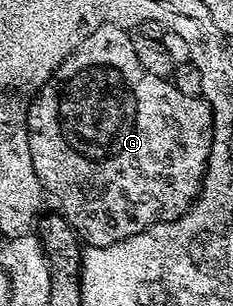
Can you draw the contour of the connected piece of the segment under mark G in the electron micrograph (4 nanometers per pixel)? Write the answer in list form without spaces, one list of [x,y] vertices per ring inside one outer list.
[[[114,23],[103,25],[99,29],[95,29],[95,33],[91,33],[87,37],[87,41],[83,41],[83,45],[79,45],[79,49],[75,49],[75,53],[71,53],[61,64],[59,69],[55,69],[55,73],[41,87],[39,94],[30,102],[29,112],[27,113],[27,145],[31,145],[31,165],[35,169],[35,177],[37,178],[40,190],[45,191],[49,195],[57,198],[60,214],[64,215],[66,221],[75,228],[78,236],[90,247],[106,247],[107,245],[115,245],[119,241],[123,241],[127,237],[135,237],[135,233],[143,233],[149,227],[154,227],[160,223],[167,221],[176,221],[183,213],[187,213],[189,208],[197,201],[198,195],[201,194],[201,184],[205,181],[205,170],[209,165],[209,154],[211,153],[211,145],[213,144],[213,110],[209,104],[208,98],[201,95],[192,95],[191,93],[183,93],[169,79],[163,77],[155,77],[155,73],[147,73],[147,69],[143,69],[143,64],[139,62],[139,57],[135,57],[135,45],[133,44],[133,35],[126,28],[117,27]]]

